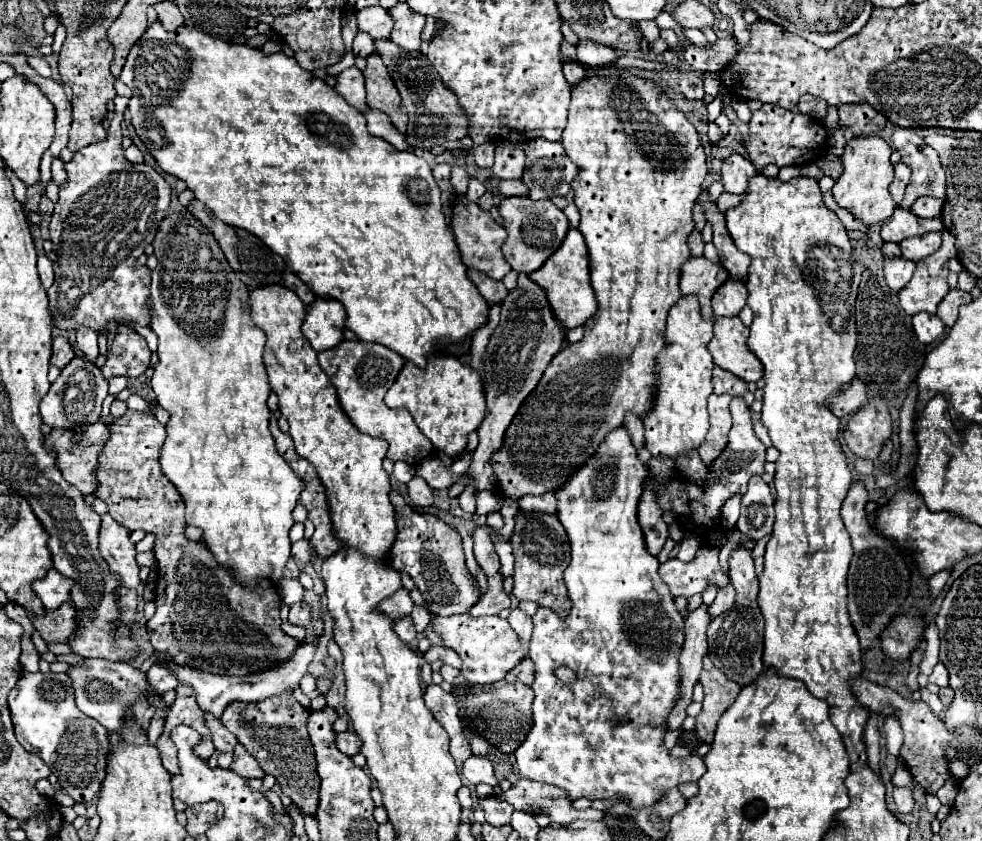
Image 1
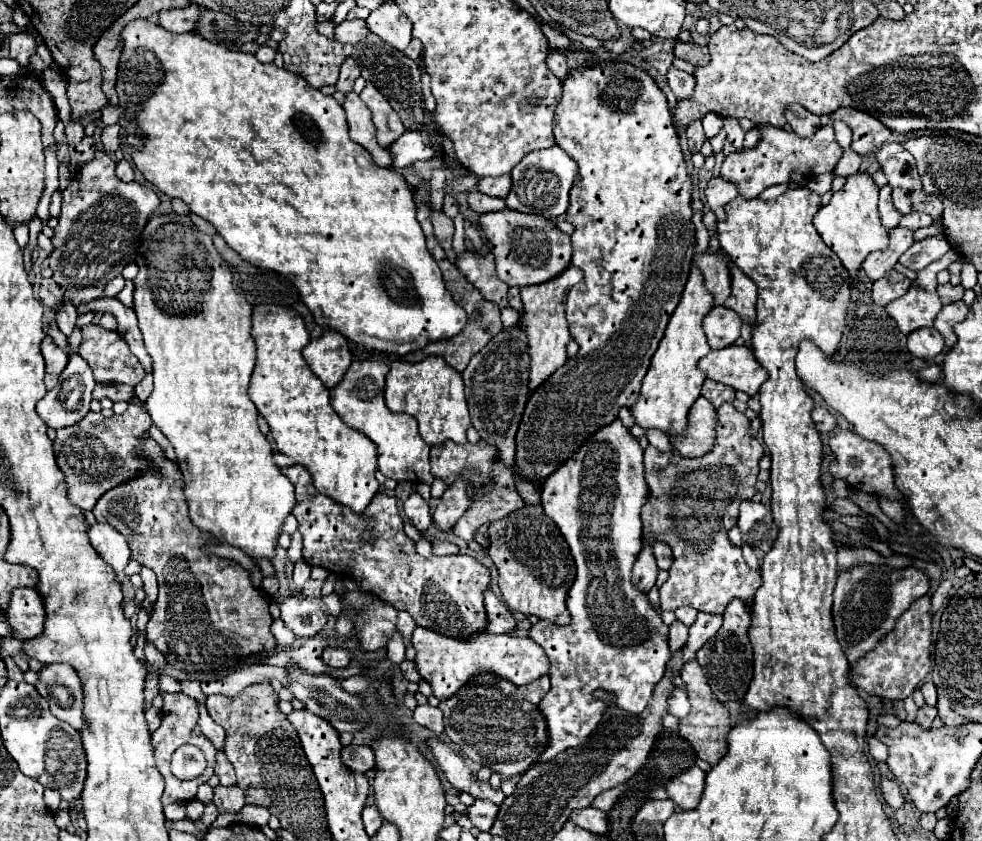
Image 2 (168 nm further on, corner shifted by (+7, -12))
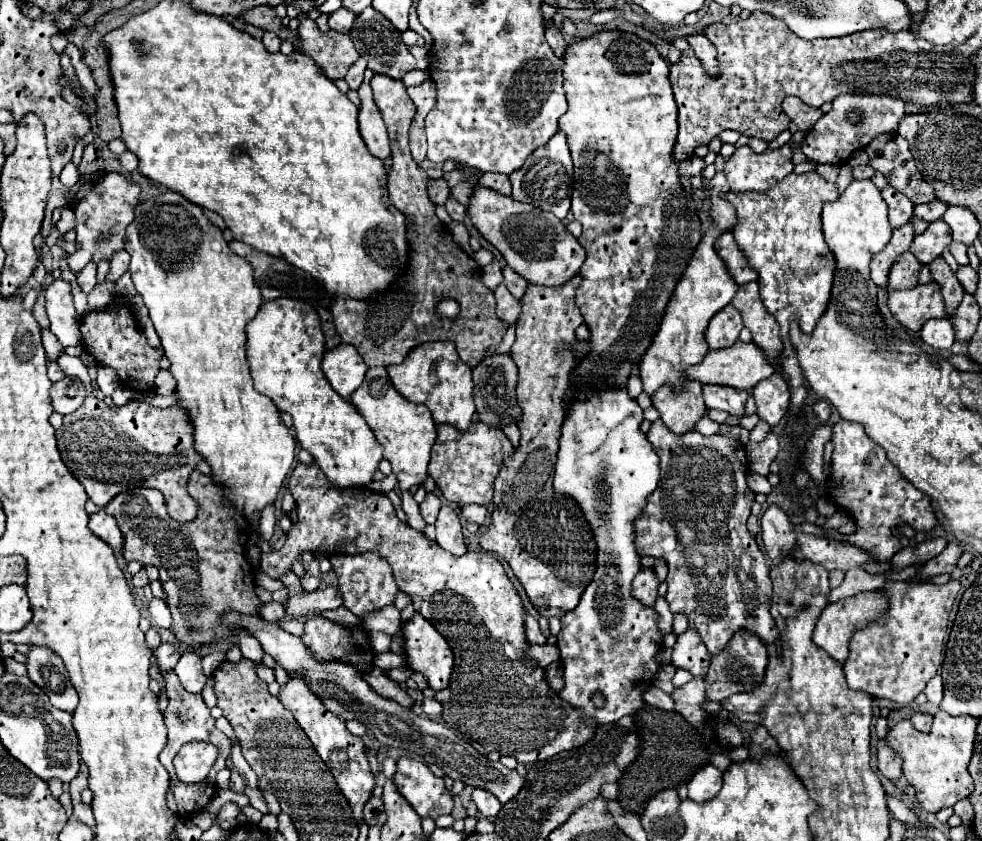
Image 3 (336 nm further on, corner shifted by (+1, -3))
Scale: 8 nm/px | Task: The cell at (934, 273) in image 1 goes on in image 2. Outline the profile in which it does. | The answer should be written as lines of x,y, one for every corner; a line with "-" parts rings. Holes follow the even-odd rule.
954,248
948,250
940,260
932,262
930,266
926,266
916,274
916,280
912,282
910,290
904,296
900,296
898,300
886,306
888,314
896,320
898,328
904,334
910,334
924,326
930,328
934,324
936,314
942,310
942,302
936,292
936,286
938,286
936,274
948,268
958,258
960,254

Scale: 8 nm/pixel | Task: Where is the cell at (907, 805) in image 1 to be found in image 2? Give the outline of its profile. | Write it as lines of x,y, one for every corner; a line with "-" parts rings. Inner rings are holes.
882,778
880,782
880,788
882,788
882,796
886,800
886,804
890,806
890,810
900,810
904,806
904,794
900,790
900,784
896,780
888,780
888,778

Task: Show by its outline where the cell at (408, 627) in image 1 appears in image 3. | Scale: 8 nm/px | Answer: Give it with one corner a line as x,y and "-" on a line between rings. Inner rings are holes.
366,551
366,553
354,553
354,555
336,555
336,557
330,557
330,561
334,567
334,573
338,575
338,589
342,591
344,607
348,607
356,617
362,619
362,615
394,603
398,587
394,583
388,561
378,553

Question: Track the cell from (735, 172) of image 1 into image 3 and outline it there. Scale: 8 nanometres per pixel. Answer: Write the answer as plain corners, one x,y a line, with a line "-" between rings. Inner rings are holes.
718,171
714,175
714,179
708,183
708,191
710,191
710,221
712,221
712,225
702,235
694,255
688,261
688,269
682,273
678,285
674,287
674,293
670,295
670,301
666,305
666,311
658,325
658,331
652,339
652,345
644,353
644,359
640,361
640,377
644,383
644,391
648,395
652,395
660,385
672,383
672,385
680,387
686,381
682,377
682,371
692,365
698,365
704,359
704,355
708,353
708,347
704,341
704,329
708,327
712,315
718,313
720,309
724,309
732,301
732,297
736,295
736,289
738,289
738,283
732,279
724,261
720,261
720,255
714,249
714,243
720,237
720,233
732,231
732,227
736,225
736,209
720,197
722,193
730,191
728,181
722,171

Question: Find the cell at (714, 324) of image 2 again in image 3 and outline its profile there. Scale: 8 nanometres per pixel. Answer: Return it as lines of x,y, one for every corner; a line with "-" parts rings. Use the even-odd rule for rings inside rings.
726,305
720,313
716,313
710,319
710,325
706,327
706,343
710,351
716,349
726,349
732,347
734,341
738,339
738,333
742,329
742,317
736,309
732,309
732,305

